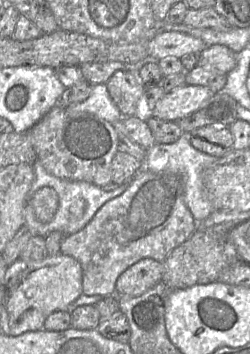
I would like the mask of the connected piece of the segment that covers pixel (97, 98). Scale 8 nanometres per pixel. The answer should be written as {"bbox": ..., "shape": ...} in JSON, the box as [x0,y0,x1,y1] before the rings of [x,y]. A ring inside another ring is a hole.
{"bbox":[62,84,122,125],"shape":[[[106,84],[92,86],[89,96],[83,102],[62,106],[66,109],[94,114],[112,125],[122,118],[119,109],[109,95]]]}

